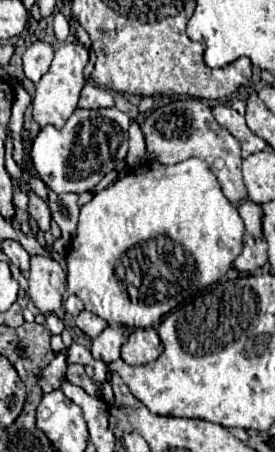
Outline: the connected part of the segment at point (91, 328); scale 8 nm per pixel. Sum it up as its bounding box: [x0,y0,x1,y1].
[77,311,107,337]

